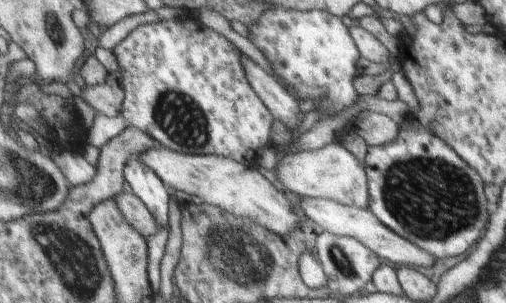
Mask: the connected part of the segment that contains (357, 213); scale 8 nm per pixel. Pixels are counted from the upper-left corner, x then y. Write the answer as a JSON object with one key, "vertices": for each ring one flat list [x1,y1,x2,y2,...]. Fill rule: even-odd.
{"vertices":[[321,198,300,199,302,200,300,206,303,215,315,223,317,230,330,232,336,236,352,237,371,251,376,252,378,256,381,256,381,259,397,263,397,265,419,265,419,267,429,268,435,263,436,257,385,227,368,209,347,207]]}

